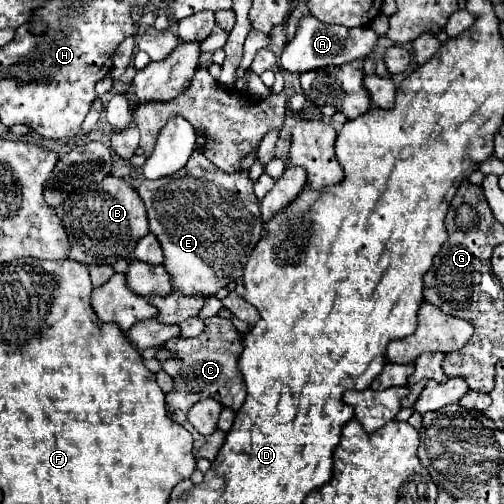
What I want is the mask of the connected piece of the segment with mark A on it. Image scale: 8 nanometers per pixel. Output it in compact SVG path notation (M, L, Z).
M303 16L295 38L285 46L279 60L281 60L283 70L287 70L291 74L303 74L303 72L323 68L323 66L341 66L341 64L353 62L357 58L367 58L371 54L371 48L377 42L377 38L379 36L369 26L343 28L339 24L323 24L315 16Z

